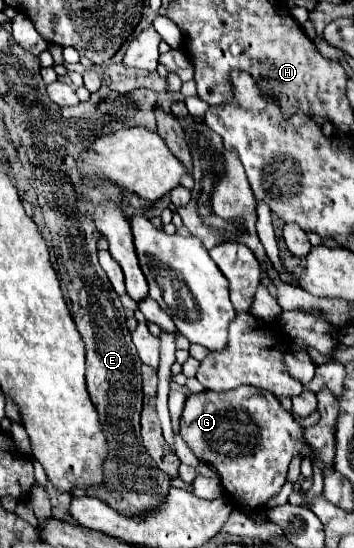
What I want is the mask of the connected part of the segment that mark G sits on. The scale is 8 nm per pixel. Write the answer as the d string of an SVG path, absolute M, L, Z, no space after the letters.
M239 386L237 390L229 390L229 392L191 394L187 398L187 404L181 416L181 436L189 444L189 448L195 452L197 458L203 458L205 462L217 468L217 474L225 490L237 496L249 508L265 506L267 500L281 490L281 486L287 480L289 462L295 456L309 458L309 460L313 460L315 456L315 452L309 448L309 444L303 438L303 428L293 420L291 412L283 410L279 400L273 394L265 396L261 390L253 386Z

